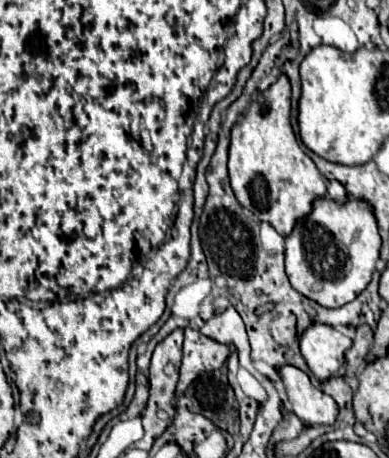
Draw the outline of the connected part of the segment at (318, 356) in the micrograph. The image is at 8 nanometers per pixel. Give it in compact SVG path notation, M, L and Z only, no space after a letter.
M315 322L301 334L299 346L309 370L319 380L327 380L339 374L343 354L351 346L351 338L337 332L333 326Z

